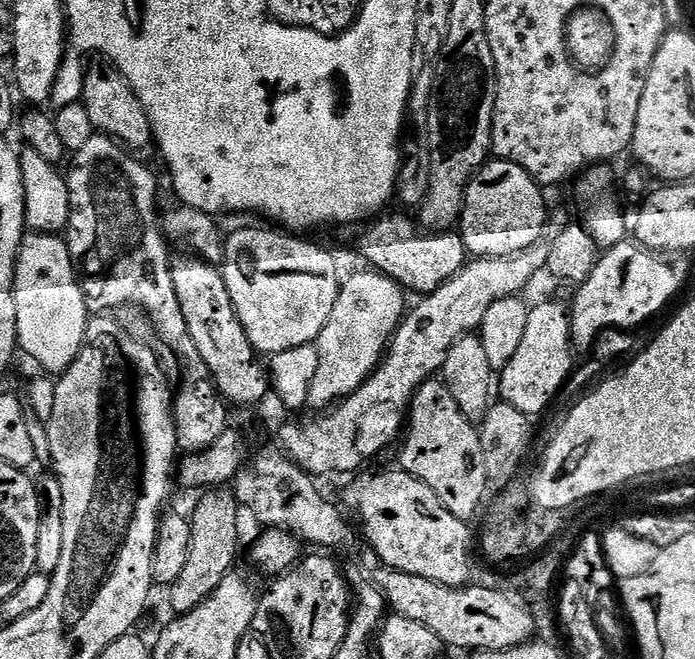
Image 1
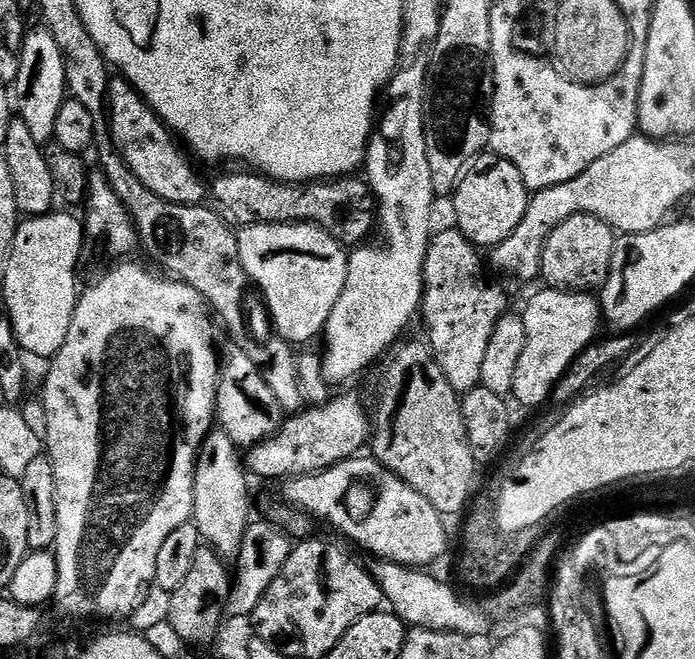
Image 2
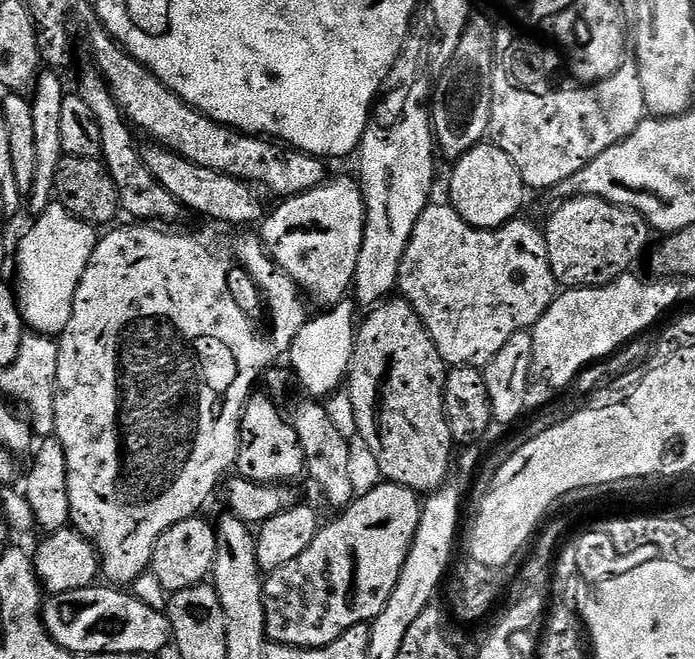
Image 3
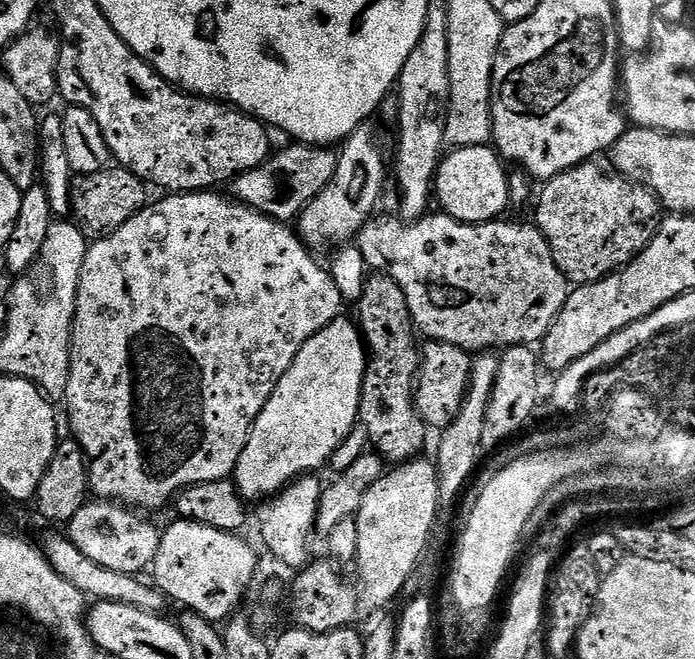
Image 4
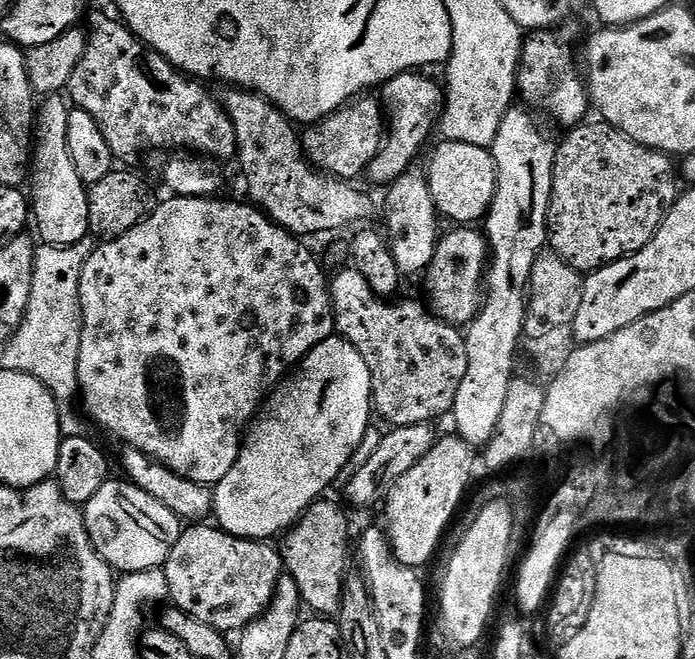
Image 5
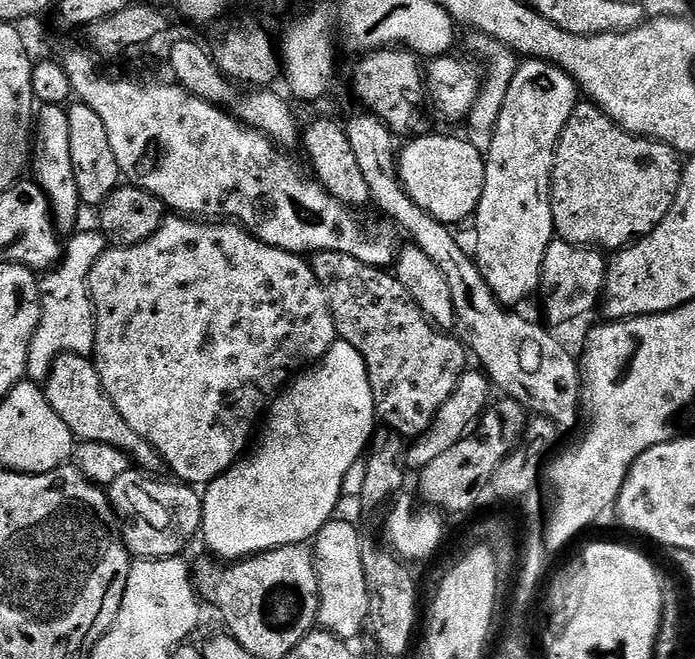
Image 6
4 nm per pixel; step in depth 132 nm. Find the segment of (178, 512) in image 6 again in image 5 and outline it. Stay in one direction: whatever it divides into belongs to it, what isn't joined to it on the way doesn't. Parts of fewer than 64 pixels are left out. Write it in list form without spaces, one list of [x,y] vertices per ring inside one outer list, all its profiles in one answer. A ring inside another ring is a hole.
[[[109,478],[102,486],[102,490],[98,490],[98,494],[94,494],[94,498],[90,498],[90,502],[83,505],[86,530],[90,534],[92,545],[96,547],[96,552],[103,560],[120,574],[163,568],[166,558],[170,558],[170,550],[174,546],[174,542],[181,534],[182,521],[166,506],[162,506],[162,502],[150,498],[150,494],[146,494],[146,490],[134,486],[127,479],[119,479]]]

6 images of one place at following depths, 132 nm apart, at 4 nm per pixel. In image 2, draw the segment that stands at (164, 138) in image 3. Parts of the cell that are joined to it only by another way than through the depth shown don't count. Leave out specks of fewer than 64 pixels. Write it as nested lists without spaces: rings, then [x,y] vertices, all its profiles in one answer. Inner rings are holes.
[[[255,170],[236,171],[240,172],[224,172],[213,184],[211,181],[210,192],[216,195],[215,203],[237,225],[316,224],[345,246],[363,245],[371,237],[368,236],[371,232],[373,235],[373,213],[377,211],[378,205],[372,189],[363,179],[329,178],[319,182],[283,184],[281,180],[261,176]],[[348,212],[352,213],[348,216]],[[368,212],[372,212],[372,216]]]

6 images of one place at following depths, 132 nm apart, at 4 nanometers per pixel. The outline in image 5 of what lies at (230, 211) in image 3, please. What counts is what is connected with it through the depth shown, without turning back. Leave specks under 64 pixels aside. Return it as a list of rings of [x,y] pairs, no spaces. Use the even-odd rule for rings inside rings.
[[[361,94],[317,124],[309,124],[303,129],[304,155],[314,168],[327,172],[338,180],[352,182],[355,181],[355,176],[363,177],[367,173],[385,135],[386,115],[381,101],[375,95]]]

